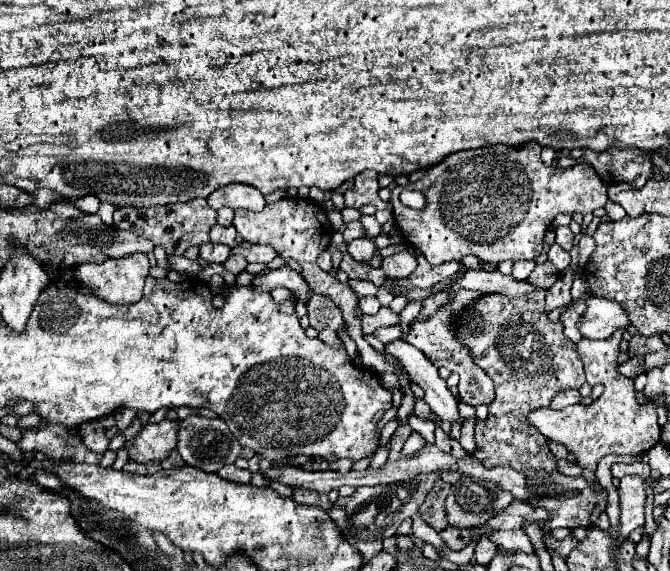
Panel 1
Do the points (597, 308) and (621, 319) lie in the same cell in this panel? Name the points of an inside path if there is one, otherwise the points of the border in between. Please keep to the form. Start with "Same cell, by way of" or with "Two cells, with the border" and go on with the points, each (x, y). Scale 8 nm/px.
Same cell, by way of (609, 315)

